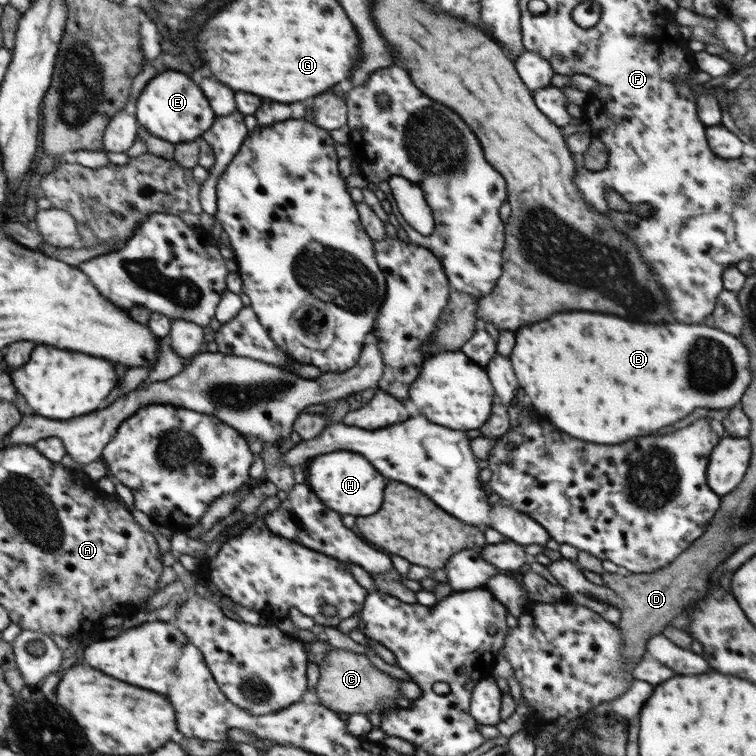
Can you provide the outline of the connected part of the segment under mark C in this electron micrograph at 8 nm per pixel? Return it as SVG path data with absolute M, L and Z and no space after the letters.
M331 647L330 651L324 657L324 664L320 667L320 679L314 688L316 697L313 701L326 706L335 713L370 713L394 710L398 707L398 698L400 697L400 680L387 676L378 670L368 660L364 654L352 652L350 650L337 649Z

